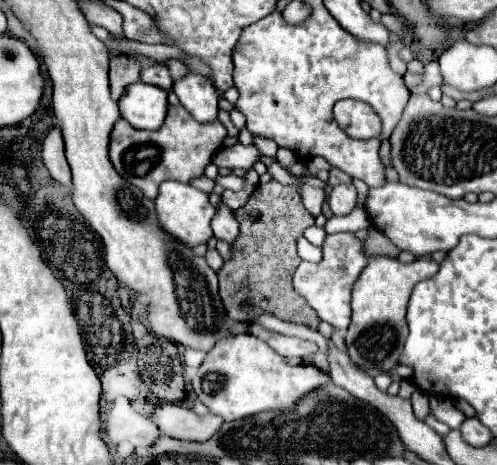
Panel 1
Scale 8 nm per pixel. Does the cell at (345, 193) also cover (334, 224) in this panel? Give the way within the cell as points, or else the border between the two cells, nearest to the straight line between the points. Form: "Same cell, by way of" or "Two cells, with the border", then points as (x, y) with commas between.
Two cells, with the border (334, 215), (347, 216), (348, 214), (350, 214), (350, 212), (352, 212), (352, 210), (355, 207), (357, 207)

